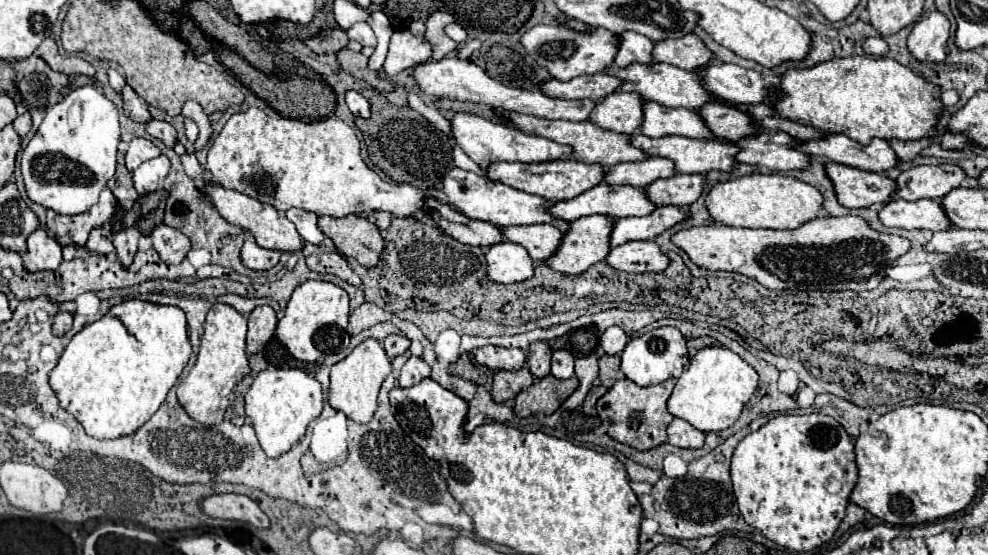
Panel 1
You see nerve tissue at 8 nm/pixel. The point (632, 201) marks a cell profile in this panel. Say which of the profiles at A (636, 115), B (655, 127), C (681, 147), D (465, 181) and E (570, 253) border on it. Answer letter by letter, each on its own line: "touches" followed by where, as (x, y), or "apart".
A: apart
B: apart
C: apart
D: touches (555, 215)
E: touches (592, 215)

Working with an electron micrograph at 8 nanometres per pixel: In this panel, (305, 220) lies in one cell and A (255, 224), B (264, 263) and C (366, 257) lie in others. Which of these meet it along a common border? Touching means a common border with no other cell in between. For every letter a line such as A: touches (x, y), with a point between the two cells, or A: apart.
A: touches (295, 227)
B: apart
C: touches (319, 227)

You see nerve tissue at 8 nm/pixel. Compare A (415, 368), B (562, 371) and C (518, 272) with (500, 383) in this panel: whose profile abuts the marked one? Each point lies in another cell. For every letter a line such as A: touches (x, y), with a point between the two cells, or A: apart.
A: apart
B: apart
C: apart

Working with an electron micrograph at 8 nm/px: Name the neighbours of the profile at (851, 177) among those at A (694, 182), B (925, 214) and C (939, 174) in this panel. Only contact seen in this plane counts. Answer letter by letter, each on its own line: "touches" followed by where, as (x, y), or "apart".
A: apart
B: touches (886, 203)
C: touches (896, 186)

